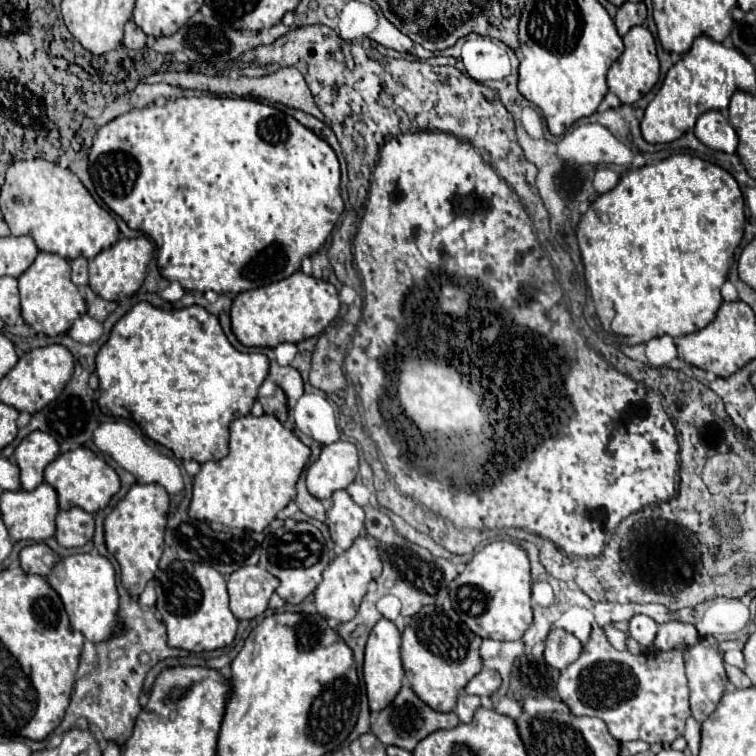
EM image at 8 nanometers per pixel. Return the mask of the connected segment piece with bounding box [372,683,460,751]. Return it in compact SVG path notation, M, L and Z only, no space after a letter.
M404 683L402 689L400 689L400 693L396 695L396 699L394 699L386 709L382 709L382 711L376 715L376 719L374 719L374 723L372 723L372 733L374 733L384 745L396 745L396 747L402 747L402 749L412 751L420 739L428 737L430 733L434 733L434 731L438 731L438 729L452 729L452 727L456 727L458 723L460 723L460 719L458 719L458 715L456 715L454 711L450 711L450 713L438 713L438 711L430 709L426 703L422 703L422 701L414 695L414 691L410 689L410 685Z

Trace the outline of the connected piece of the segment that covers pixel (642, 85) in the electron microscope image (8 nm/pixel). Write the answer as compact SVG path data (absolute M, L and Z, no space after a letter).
M638 25L632 27L632 31L628 31L628 35L624 35L624 53L612 63L612 67L608 69L608 89L620 99L620 103L636 103L638 99L642 99L658 81L660 77L660 65L658 65L658 57L656 57L656 43L652 33Z

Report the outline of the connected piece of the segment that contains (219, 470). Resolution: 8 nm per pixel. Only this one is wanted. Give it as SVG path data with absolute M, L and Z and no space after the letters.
M244 415L230 425L230 453L220 461L208 461L200 465L194 477L192 501L188 515L198 521L206 521L214 531L228 531L230 527L262 531L280 509L284 509L296 497L296 481L310 459L310 449L272 415Z

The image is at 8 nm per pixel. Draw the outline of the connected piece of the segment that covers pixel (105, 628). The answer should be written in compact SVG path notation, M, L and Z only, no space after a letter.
M76 553L66 557L48 575L48 583L56 589L70 617L70 625L80 631L88 641L100 643L112 637L116 631L116 611L118 611L118 591L116 591L116 571L112 563L94 553Z

